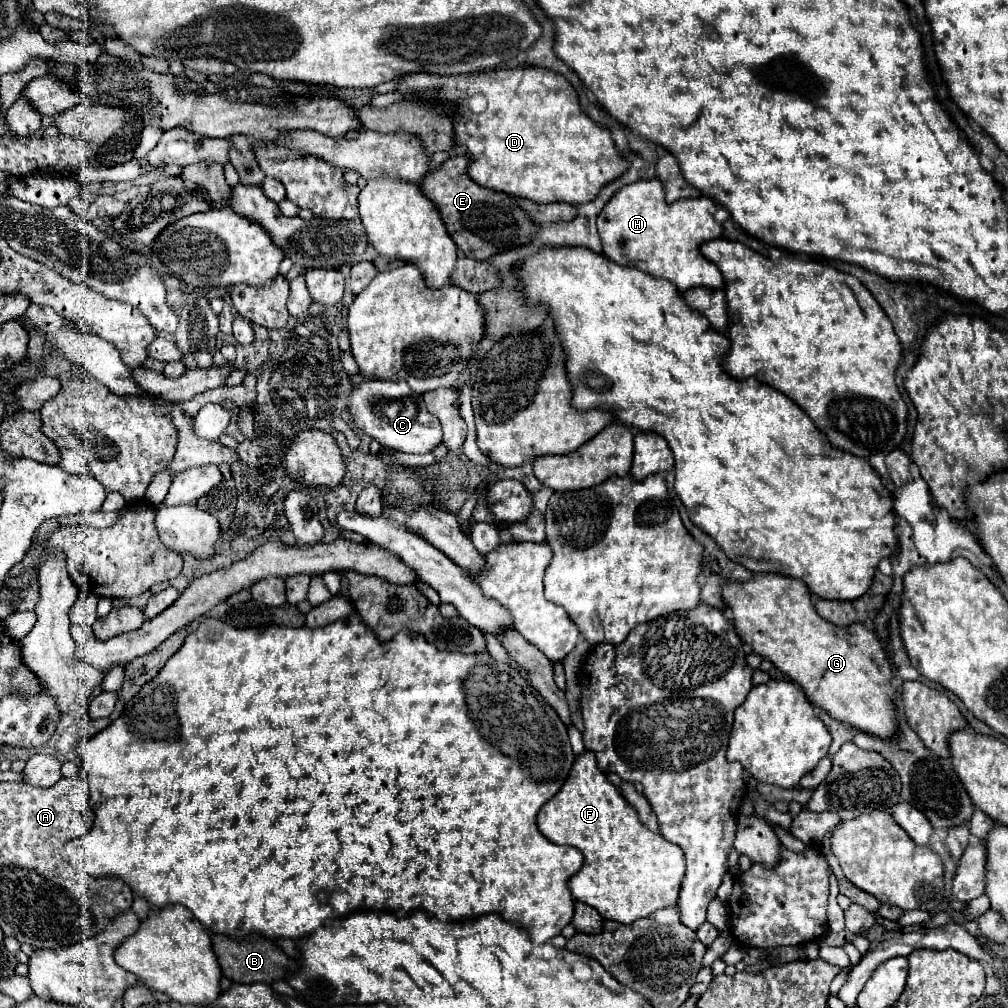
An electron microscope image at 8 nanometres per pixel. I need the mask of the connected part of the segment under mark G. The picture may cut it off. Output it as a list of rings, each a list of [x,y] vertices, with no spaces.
[[[756,574],[746,582],[728,582],[726,586],[722,586],[722,598],[724,604],[732,610],[732,624],[742,642],[750,644],[752,652],[756,652],[764,660],[770,660],[794,684],[798,684],[814,706],[826,710],[832,718],[868,734],[880,738],[892,738],[896,734],[896,712],[892,704],[896,692],[890,686],[890,660],[872,630],[866,630],[862,624],[828,624],[828,620],[822,620],[816,614],[812,594],[806,584],[782,574]]]

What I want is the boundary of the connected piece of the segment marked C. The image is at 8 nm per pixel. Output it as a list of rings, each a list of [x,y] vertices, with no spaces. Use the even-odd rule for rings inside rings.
[[[364,380],[352,384],[348,394],[348,414],[358,432],[370,440],[378,440],[382,448],[424,454],[442,442],[440,422],[428,412],[422,394],[412,392],[404,380]]]

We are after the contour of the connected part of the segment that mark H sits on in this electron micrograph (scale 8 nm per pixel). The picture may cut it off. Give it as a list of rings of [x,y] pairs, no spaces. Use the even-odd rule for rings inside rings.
[[[638,180],[632,182],[624,188],[620,188],[610,200],[608,204],[602,208],[602,212],[596,218],[596,228],[602,240],[602,248],[604,248],[604,256],[614,260],[616,264],[622,266],[638,266],[640,270],[654,274],[658,278],[666,278],[670,280],[680,292],[694,288],[694,286],[706,286],[706,288],[722,288],[724,286],[724,278],[720,274],[720,270],[708,262],[702,254],[700,254],[700,244],[708,242],[710,238],[720,238],[722,236],[722,224],[718,224],[714,220],[714,212],[716,212],[716,204],[712,198],[708,196],[698,196],[698,198],[686,198],[686,200],[676,200],[672,204],[668,204],[664,200],[664,192],[662,192],[662,184],[658,180]]]

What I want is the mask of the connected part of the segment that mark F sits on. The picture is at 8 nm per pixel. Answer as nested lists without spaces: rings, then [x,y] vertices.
[[[592,752],[576,756],[560,792],[540,808],[538,830],[550,842],[578,848],[584,854],[584,864],[568,880],[568,888],[574,900],[596,908],[602,918],[632,924],[658,908],[676,904],[684,878],[680,846],[640,824],[636,810],[598,770]]]

